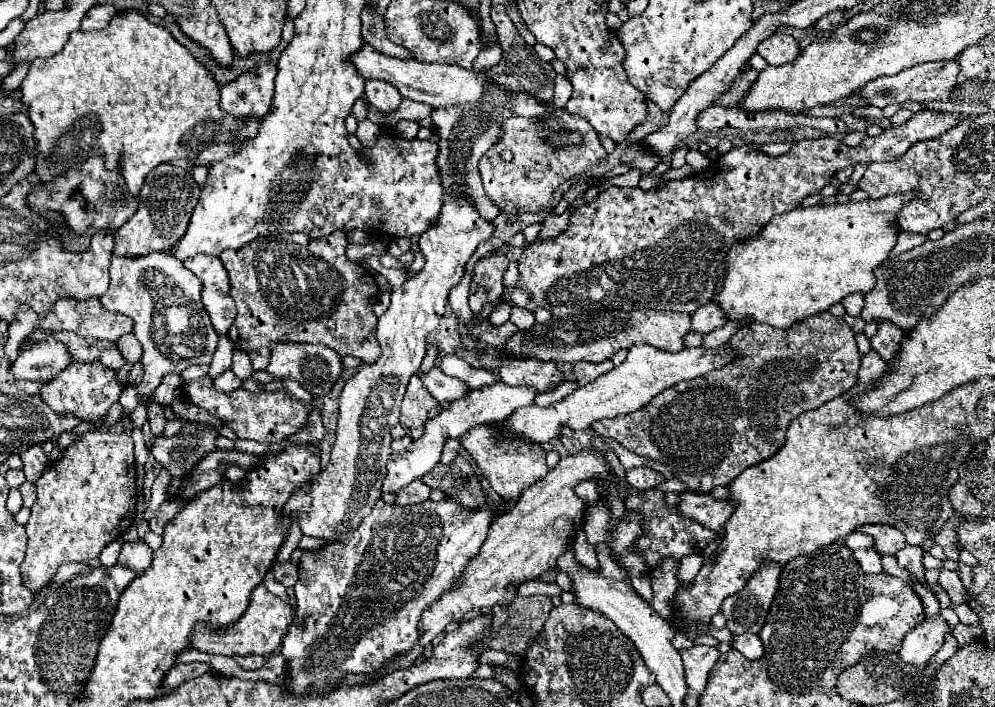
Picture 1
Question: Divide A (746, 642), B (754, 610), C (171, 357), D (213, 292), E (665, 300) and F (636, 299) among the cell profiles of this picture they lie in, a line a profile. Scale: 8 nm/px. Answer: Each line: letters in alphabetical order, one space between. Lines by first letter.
A
B
C
D
E F

